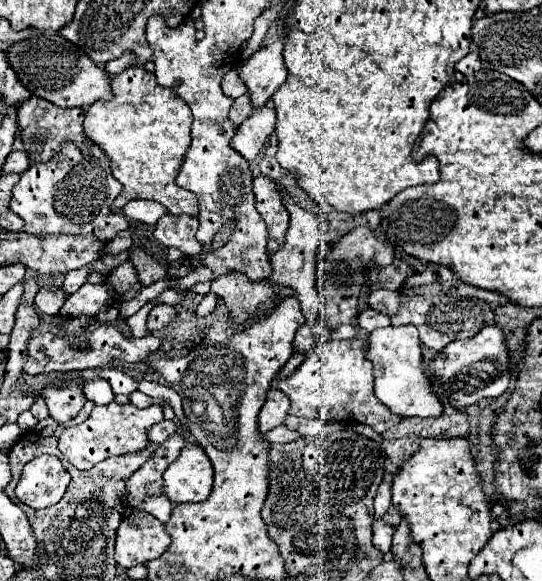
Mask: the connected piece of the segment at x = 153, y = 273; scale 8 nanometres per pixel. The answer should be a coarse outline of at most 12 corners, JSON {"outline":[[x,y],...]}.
{"outline":[[132,247],[138,279],[144,287],[166,279],[168,267]]}

